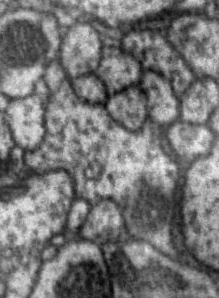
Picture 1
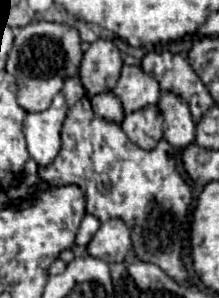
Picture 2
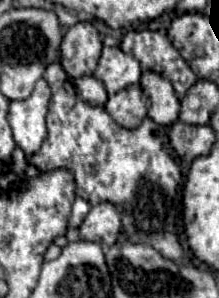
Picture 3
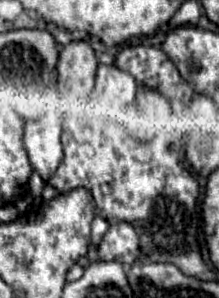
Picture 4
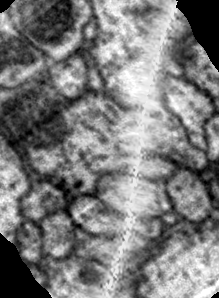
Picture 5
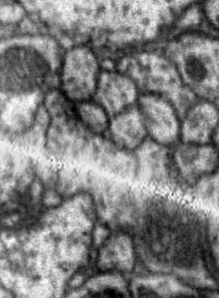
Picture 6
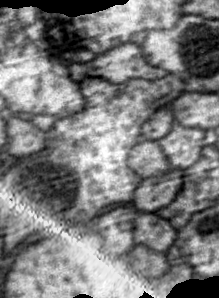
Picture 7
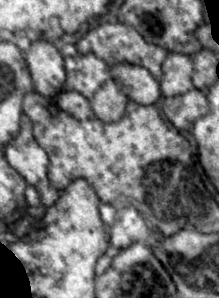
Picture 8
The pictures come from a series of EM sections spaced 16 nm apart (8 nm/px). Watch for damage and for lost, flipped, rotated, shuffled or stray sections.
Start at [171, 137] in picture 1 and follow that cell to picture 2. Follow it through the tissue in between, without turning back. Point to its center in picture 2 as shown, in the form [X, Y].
[203, 165]

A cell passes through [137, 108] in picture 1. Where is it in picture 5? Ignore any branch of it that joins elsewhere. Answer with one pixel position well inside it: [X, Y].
[116, 191]

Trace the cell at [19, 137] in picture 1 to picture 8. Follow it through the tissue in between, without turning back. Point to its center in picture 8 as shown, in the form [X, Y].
[24, 153]

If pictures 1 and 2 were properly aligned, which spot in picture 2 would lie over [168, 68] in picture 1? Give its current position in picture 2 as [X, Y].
[187, 91]

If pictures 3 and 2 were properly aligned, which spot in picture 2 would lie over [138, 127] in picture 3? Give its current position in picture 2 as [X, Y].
[153, 148]

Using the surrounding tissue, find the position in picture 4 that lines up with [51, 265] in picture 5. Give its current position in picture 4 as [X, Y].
[218, 96]

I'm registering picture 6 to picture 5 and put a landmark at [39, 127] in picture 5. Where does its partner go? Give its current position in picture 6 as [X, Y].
[170, 225]

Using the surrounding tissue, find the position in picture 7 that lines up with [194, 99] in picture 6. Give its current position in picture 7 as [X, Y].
[177, 225]

